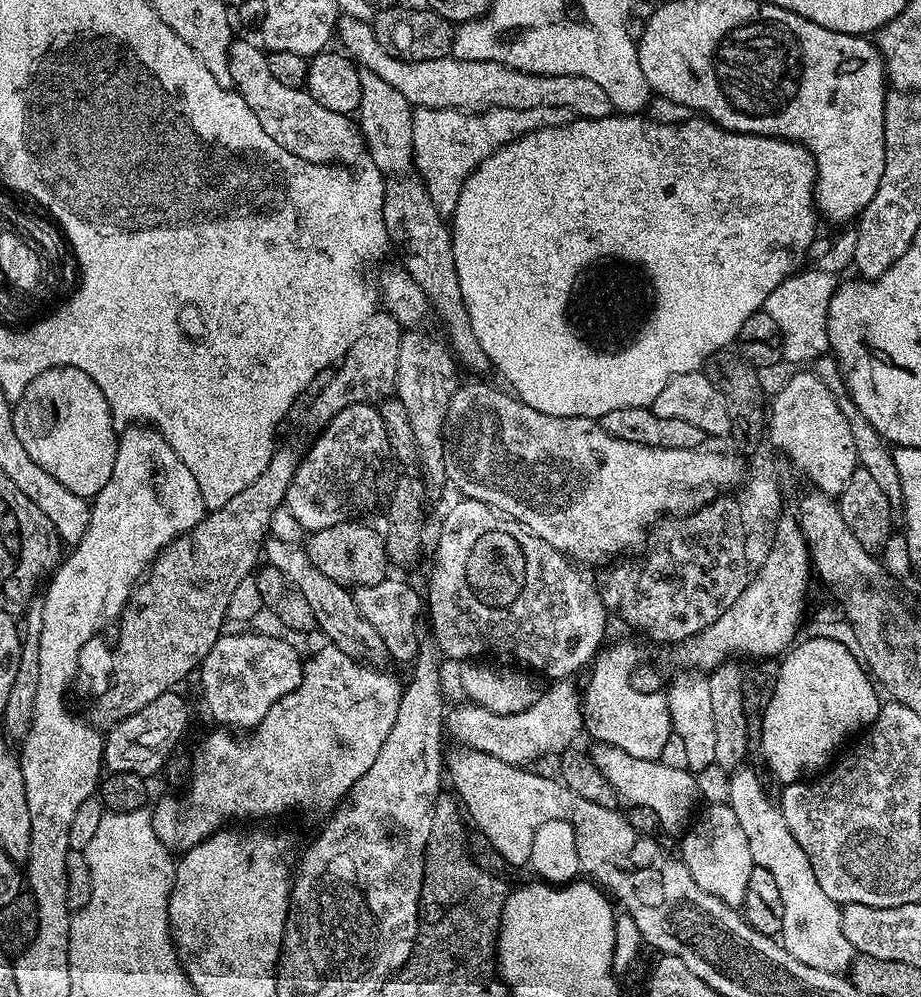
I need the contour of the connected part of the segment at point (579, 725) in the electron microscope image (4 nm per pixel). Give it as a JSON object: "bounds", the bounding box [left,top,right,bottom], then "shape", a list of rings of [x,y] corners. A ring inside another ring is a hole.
{"bounds":[446,682,585,766],"shape":[[[556,682],[551,685],[549,692],[541,691],[536,700],[529,708],[522,710],[518,714],[498,714],[486,710],[482,706],[471,702],[463,702],[456,709],[449,711],[446,716],[446,732],[449,737],[452,736],[457,741],[457,745],[465,748],[473,748],[475,752],[485,752],[494,758],[502,758],[502,762],[510,762],[521,766],[531,765],[531,760],[536,760],[539,756],[555,757],[564,749],[573,747],[575,738],[585,727],[584,713],[582,711],[581,701],[577,698],[578,688],[572,685],[572,682]]]}

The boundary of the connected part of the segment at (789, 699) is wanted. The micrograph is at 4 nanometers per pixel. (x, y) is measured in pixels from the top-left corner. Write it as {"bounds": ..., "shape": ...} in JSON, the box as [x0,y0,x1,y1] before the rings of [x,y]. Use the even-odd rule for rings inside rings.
{"bounds":[762,636,882,785],"shape":[[[813,636],[802,640],[779,661],[774,698],[770,698],[770,706],[766,706],[762,722],[762,760],[768,763],[769,770],[780,779],[781,785],[794,784],[827,769],[833,757],[841,751],[840,743],[847,736],[855,737],[875,722],[882,705],[881,693],[861,657],[846,650],[842,642],[834,642],[830,638]]]}

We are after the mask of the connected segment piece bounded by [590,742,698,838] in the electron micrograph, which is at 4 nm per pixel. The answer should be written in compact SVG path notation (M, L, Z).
M599 742L591 746L593 748L590 748L590 755L595 766L613 786L621 801L628 800L629 805L637 804L654 810L665 833L668 831L670 835L676 836L675 838L683 837L697 811L698 793L696 776L693 773L688 770L674 770L674 766L666 766L659 760L630 758L630 754L626 754L626 750L618 750L618 746Z

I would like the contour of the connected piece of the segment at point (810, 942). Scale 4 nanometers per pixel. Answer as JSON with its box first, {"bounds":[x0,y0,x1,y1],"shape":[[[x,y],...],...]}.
{"bounds":[727,766,854,973],"shape":[[[741,766],[727,777],[727,804],[732,807],[734,814],[738,814],[738,823],[746,833],[746,842],[750,842],[753,865],[767,870],[778,885],[782,898],[782,930],[779,939],[784,949],[798,958],[798,962],[806,962],[806,966],[814,966],[814,970],[847,973],[852,966],[854,949],[842,930],[841,905],[835,904],[822,891],[822,886],[818,886],[814,866],[810,866],[806,850],[798,846],[798,838],[790,834],[790,826],[786,826],[786,818],[780,813],[779,803],[773,797],[772,800],[768,797],[755,770],[748,767]]]}

